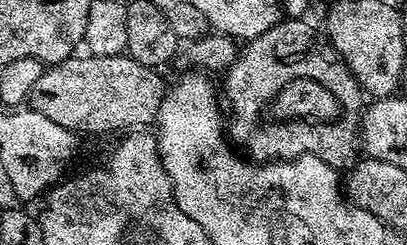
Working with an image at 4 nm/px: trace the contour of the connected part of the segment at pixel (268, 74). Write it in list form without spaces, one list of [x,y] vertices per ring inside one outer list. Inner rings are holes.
[[[283,18],[272,29],[266,30],[265,34],[242,45],[241,51],[222,77],[223,84],[221,80],[221,96],[229,113],[229,136],[255,162],[319,156],[329,166],[343,170],[356,159],[355,148],[357,152],[365,93],[334,46],[320,33],[319,37],[306,22],[303,18]]]

